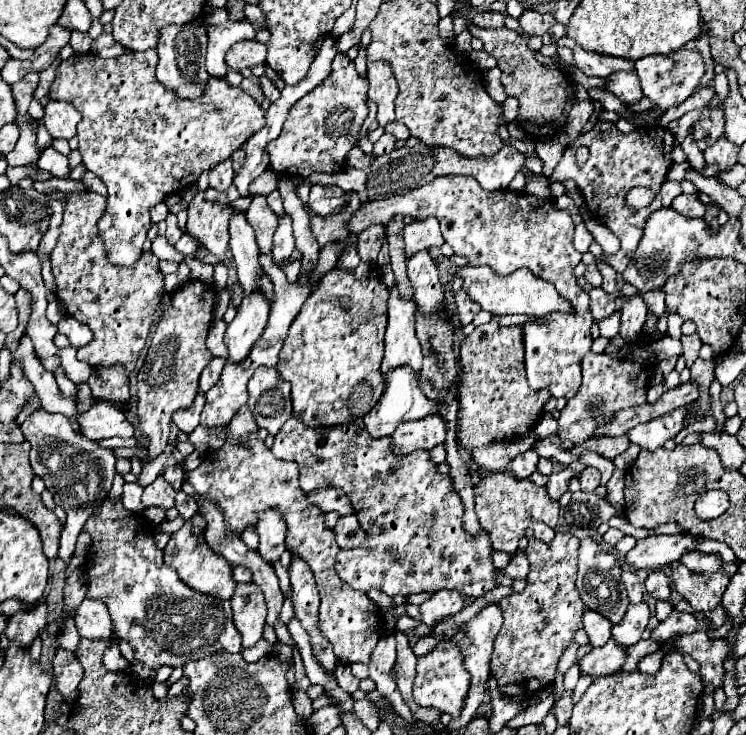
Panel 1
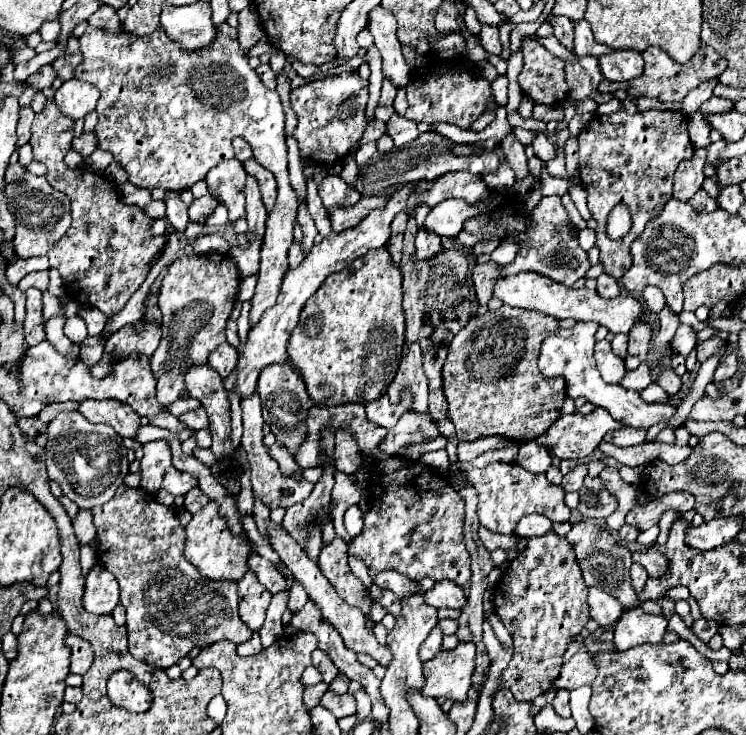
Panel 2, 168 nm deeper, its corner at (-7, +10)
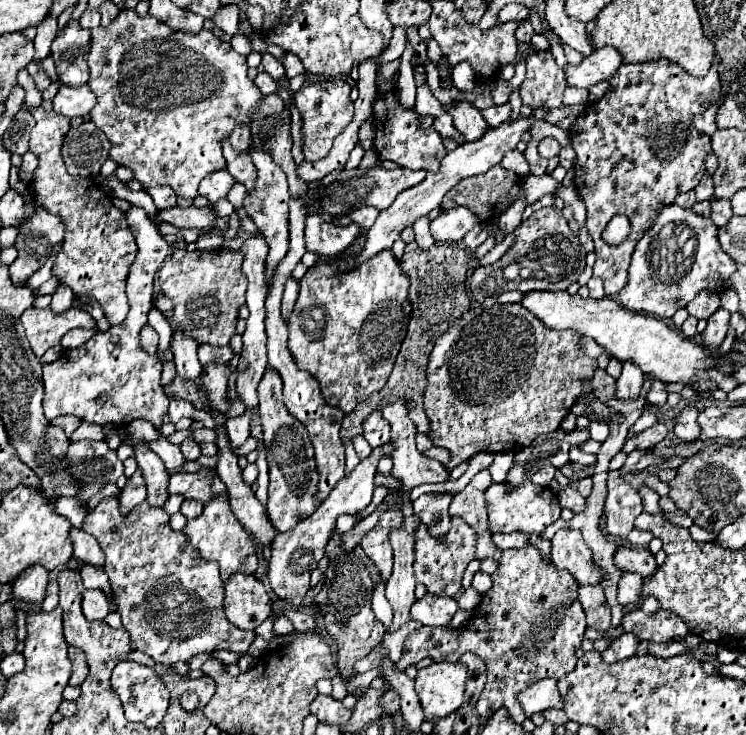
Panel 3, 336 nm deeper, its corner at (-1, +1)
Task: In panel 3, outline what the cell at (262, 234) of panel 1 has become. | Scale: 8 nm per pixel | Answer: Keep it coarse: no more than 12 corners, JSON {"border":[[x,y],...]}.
{"border":[[222,142],[226,170],[246,188],[256,182],[250,152],[238,152]]}

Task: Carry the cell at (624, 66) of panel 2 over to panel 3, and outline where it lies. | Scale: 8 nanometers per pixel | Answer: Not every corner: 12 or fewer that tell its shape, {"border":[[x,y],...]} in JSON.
{"border":[[594,48],[578,66],[566,64],[566,84],[590,88],[616,74],[616,48]]}

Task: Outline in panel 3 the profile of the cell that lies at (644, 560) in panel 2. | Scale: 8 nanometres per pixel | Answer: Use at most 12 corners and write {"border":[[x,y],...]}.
{"border":[[618,546],[614,564],[622,572],[656,572],[648,548]]}

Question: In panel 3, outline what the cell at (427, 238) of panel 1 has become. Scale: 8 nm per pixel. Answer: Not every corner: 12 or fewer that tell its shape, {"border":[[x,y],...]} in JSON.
{"border":[[464,206],[442,212],[430,232],[438,242],[460,242],[478,218]]}

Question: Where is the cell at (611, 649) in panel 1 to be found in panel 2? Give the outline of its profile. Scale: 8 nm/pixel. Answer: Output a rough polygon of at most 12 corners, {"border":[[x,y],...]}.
{"border":[[580,651],[562,665],[554,689],[590,685],[600,669]]}

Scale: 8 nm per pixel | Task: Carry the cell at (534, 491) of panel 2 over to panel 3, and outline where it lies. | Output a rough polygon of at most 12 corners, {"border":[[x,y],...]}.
{"border":[[526,482],[486,490],[490,530],[540,534],[560,518],[558,496]]}

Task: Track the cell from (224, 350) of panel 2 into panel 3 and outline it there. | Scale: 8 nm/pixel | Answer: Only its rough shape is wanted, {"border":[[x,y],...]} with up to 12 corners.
{"border":[[198,346],[200,364],[228,362],[234,356],[230,346]]}

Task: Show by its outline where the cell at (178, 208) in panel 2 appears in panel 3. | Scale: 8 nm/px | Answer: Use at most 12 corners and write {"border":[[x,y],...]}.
{"border":[[170,186],[148,190],[158,208],[176,206],[176,194]]}

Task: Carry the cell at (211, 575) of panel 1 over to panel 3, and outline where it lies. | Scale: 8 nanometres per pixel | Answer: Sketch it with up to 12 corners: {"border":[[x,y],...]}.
{"border":[[212,498],[184,534],[202,558],[220,564],[224,582],[254,574],[258,548],[232,514]]}

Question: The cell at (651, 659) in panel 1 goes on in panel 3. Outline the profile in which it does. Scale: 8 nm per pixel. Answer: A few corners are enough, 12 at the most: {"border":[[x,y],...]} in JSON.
{"border":[[622,634],[602,652],[606,664],[614,664],[636,654],[640,640]]}

